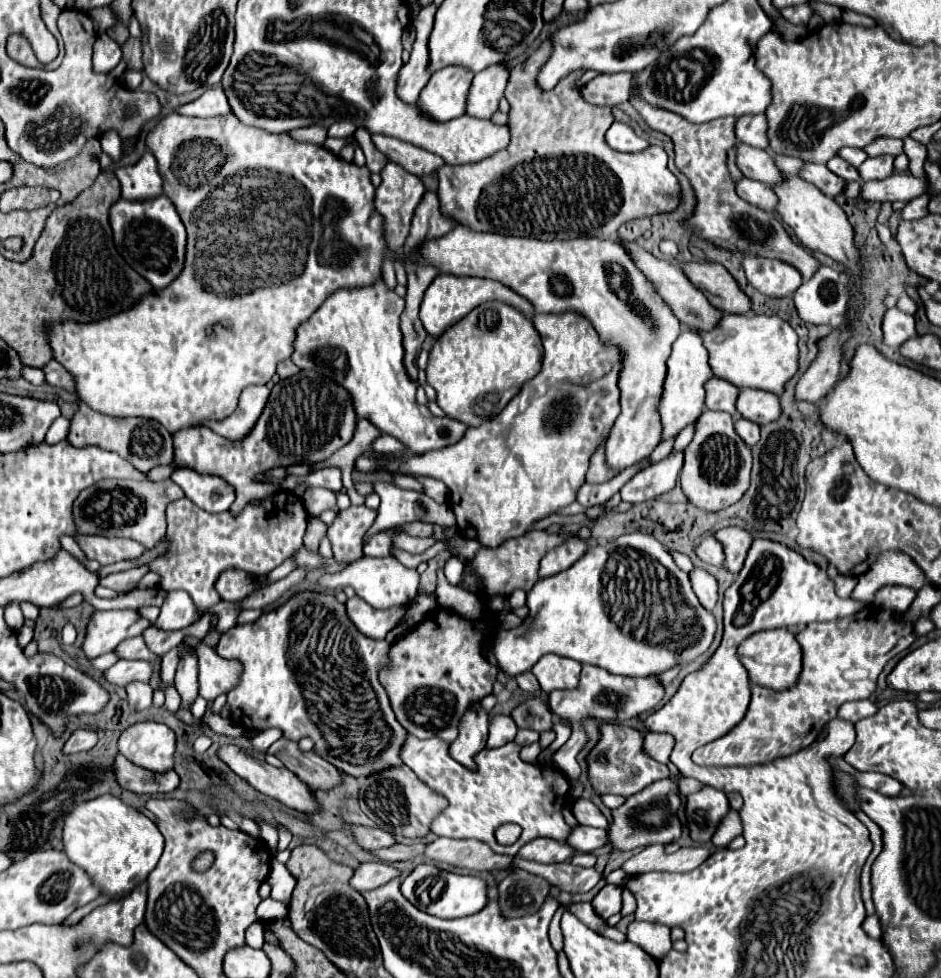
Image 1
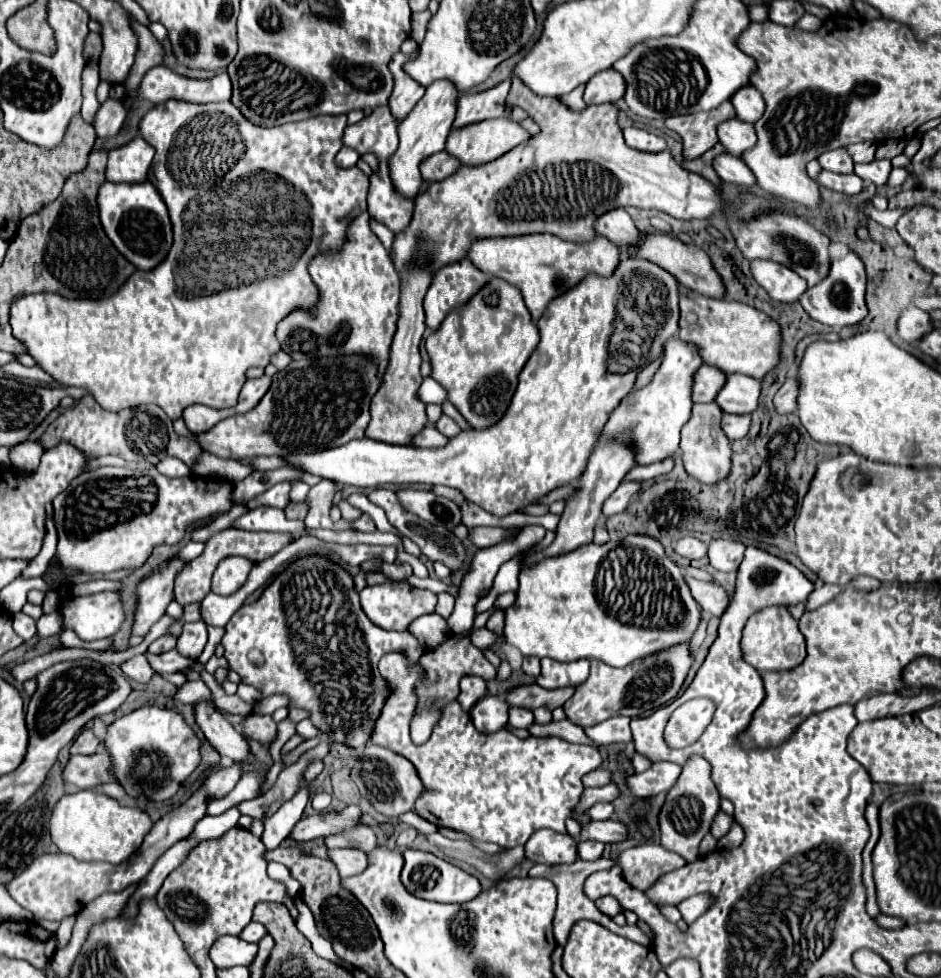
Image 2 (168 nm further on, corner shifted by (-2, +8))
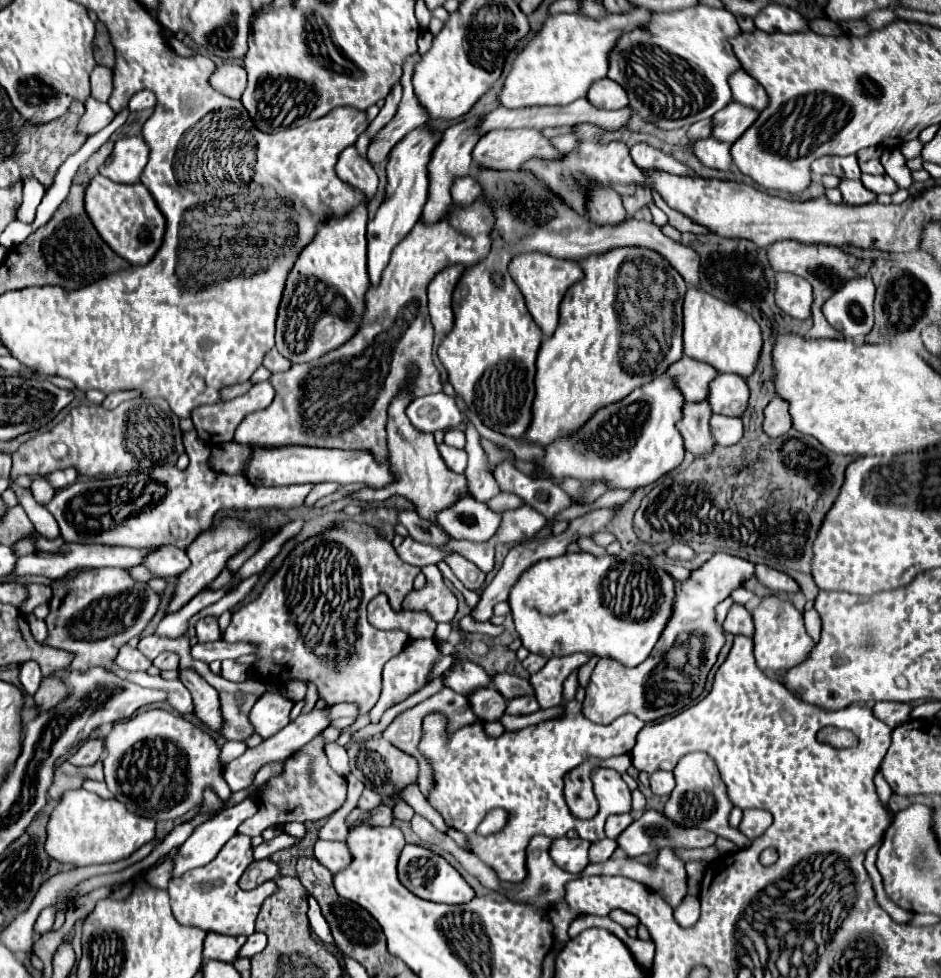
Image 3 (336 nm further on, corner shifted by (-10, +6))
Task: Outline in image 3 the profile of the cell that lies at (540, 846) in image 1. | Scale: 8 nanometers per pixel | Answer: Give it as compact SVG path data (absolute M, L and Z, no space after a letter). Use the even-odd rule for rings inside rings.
M560 837L560 839L552 841L550 857L560 869L564 869L568 873L582 873L582 869L590 863L588 847L590 847L590 843L584 839Z

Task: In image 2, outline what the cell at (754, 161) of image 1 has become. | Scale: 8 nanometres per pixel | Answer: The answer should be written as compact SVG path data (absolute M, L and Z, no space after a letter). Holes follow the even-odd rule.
M730 117L728 121L722 121L716 127L716 131L724 149L736 157L740 157L748 147L756 143L754 127L750 123L742 123L738 117Z

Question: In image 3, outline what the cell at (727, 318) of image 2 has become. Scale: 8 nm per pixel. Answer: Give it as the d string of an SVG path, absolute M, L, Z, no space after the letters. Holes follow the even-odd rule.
M688 287L684 297L684 353L696 361L710 363L718 373L750 377L762 353L762 329L756 319L740 307Z

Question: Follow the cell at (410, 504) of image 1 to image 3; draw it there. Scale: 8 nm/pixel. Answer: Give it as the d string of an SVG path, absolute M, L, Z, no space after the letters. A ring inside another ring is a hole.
M462 497L450 507L438 511L436 523L454 539L488 541L502 523L502 513L492 511L486 503L472 497Z

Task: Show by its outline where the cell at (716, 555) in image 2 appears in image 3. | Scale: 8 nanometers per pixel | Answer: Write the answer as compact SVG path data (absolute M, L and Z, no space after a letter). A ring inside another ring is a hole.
M716 553L710 561L692 571L690 579L676 583L674 613L652 655L632 669L618 665L618 661L600 659L586 687L582 715L598 725L608 725L618 715L626 713L650 723L668 715L676 715L692 705L704 691L706 677L724 645L724 629L716 625L714 607L752 575L754 565L750 561L728 553Z

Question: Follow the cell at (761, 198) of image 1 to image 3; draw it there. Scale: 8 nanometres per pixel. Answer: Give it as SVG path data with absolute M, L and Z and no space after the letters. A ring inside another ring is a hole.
M714 137L710 139L702 139L702 141L696 141L692 145L696 157L706 165L706 167L712 167L712 169L718 169L718 171L730 171L732 169L732 155L730 155L730 145L722 145L720 141L716 141Z

